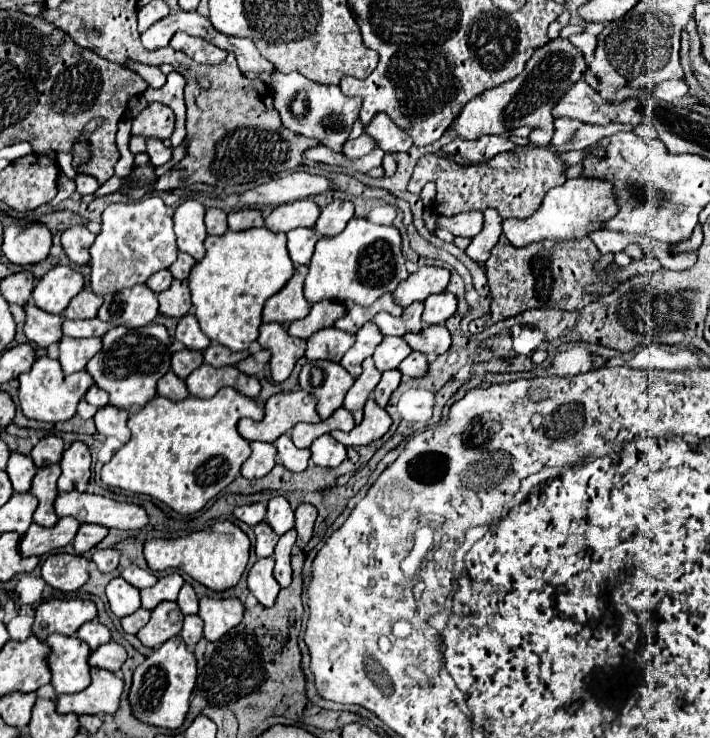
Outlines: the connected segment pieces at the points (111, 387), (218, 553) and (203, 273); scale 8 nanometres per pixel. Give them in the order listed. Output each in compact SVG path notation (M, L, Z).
M146 325L138 329L126 329L126 327L112 327L104 335L104 347L100 353L96 353L88 365L86 371L92 375L94 383L108 391L110 403L114 407L132 411L140 409L156 395L156 383L158 379L170 371L170 337L164 325Z
M216 521L204 531L178 539L152 539L144 545L144 557L152 571L178 569L212 591L228 591L240 583L250 553L250 539L230 521Z
M266 227L248 229L248 231L226 231L222 237L206 237L204 241L206 257L198 261L190 273L190 291L194 315L202 327L202 331L214 341L232 351L244 351L252 341L258 339L258 329L262 325L262 307L264 303L276 295L288 279L294 275L294 263L286 249L286 235L272 233Z

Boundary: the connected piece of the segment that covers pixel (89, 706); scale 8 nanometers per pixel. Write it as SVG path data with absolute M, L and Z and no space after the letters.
M90 669L92 683L72 695L56 695L58 713L76 713L76 715L100 715L114 713L120 705L120 695L124 691L124 681L114 673L104 669Z

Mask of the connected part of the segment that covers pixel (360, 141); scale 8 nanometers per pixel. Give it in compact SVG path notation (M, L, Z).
M360 135L360 137L354 139L354 141L346 141L342 153L344 153L346 159L358 159L358 157L370 153L374 147L376 147L376 141L374 141L372 137Z

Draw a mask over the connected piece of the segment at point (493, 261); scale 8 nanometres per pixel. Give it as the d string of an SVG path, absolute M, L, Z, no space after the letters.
M500 235L490 259L485 262L492 295L490 311L470 323L470 333L480 333L484 327L508 317L516 317L528 309L554 307L578 311L584 305L596 301L598 297L588 297L584 287L602 277L594 273L594 263L598 259L600 253L588 237L576 241L538 241L516 249L504 235Z

